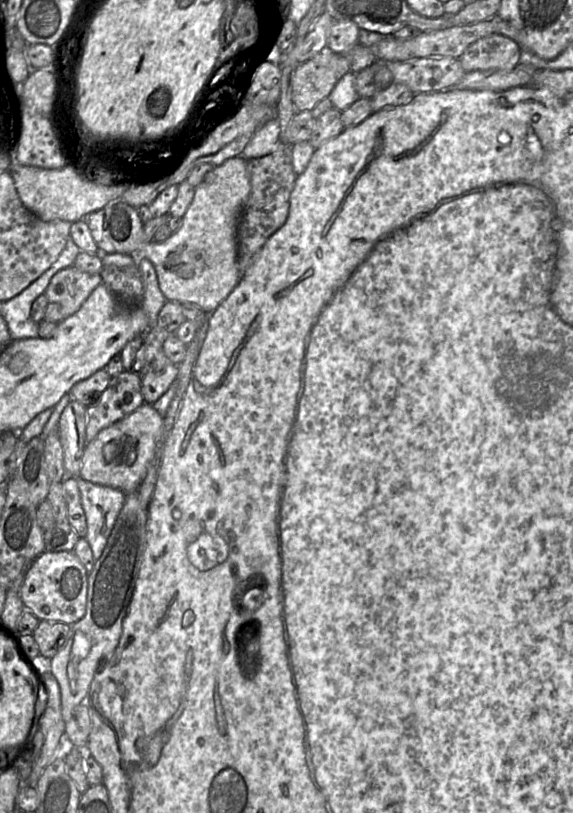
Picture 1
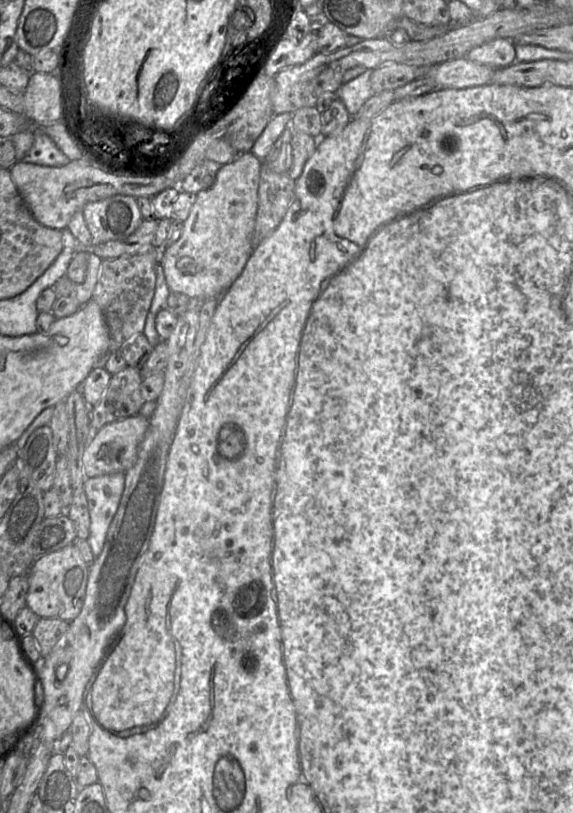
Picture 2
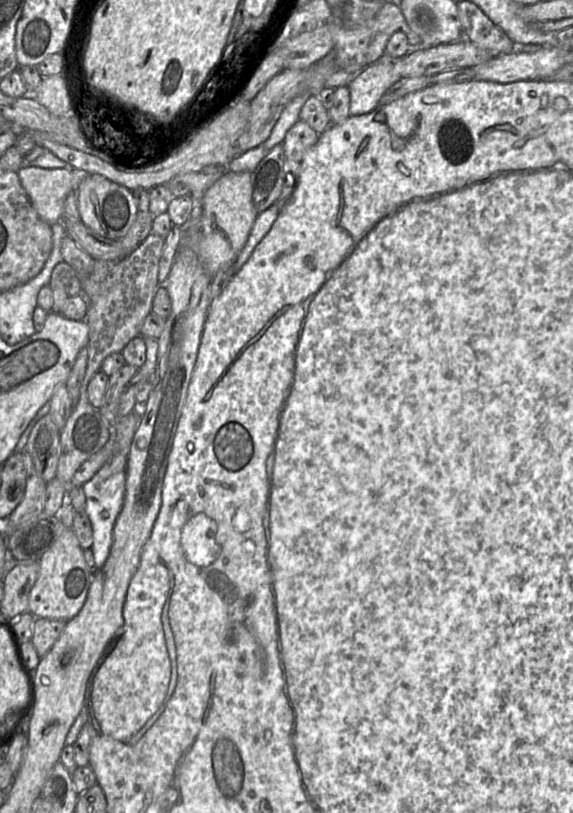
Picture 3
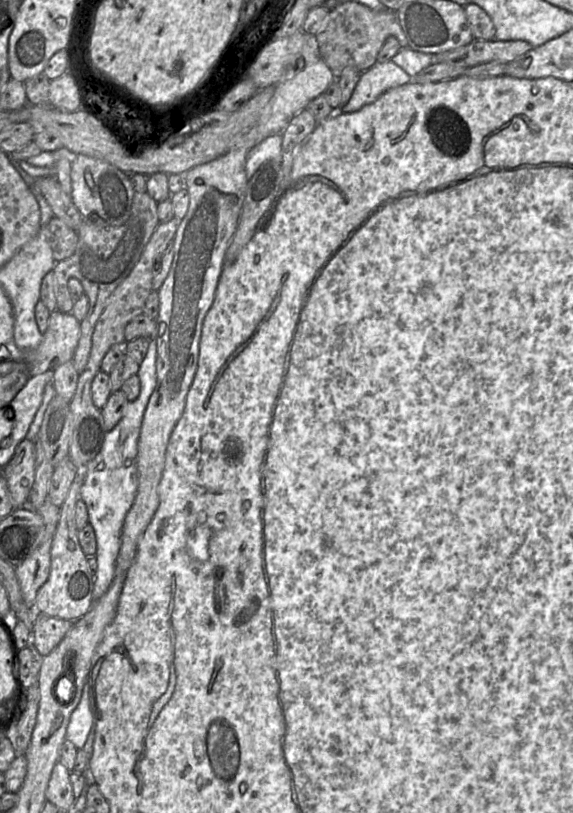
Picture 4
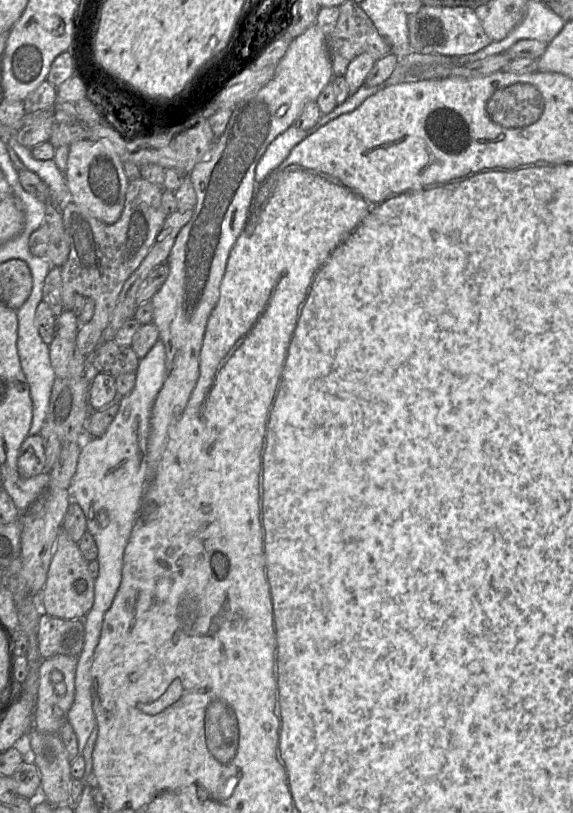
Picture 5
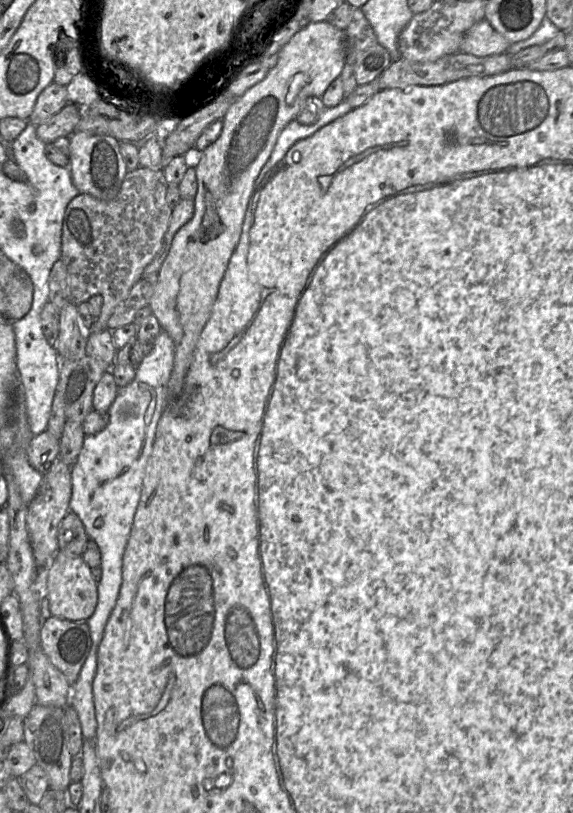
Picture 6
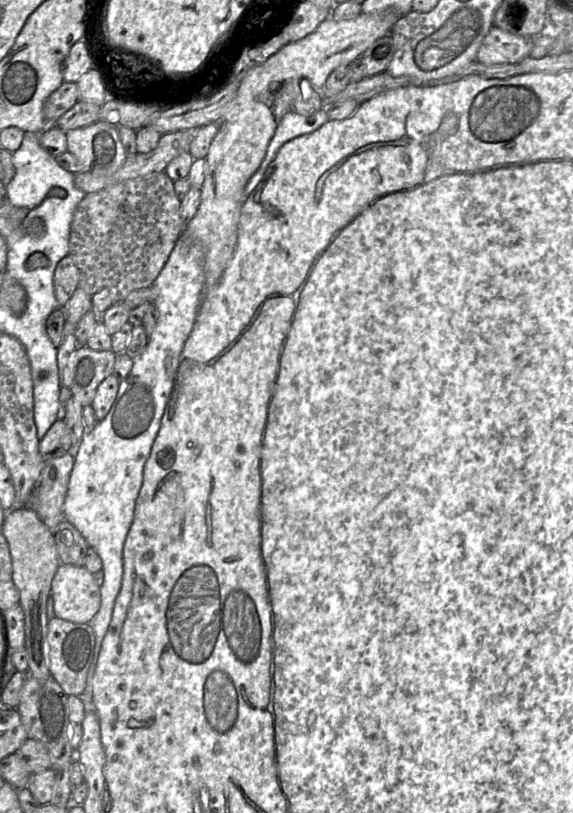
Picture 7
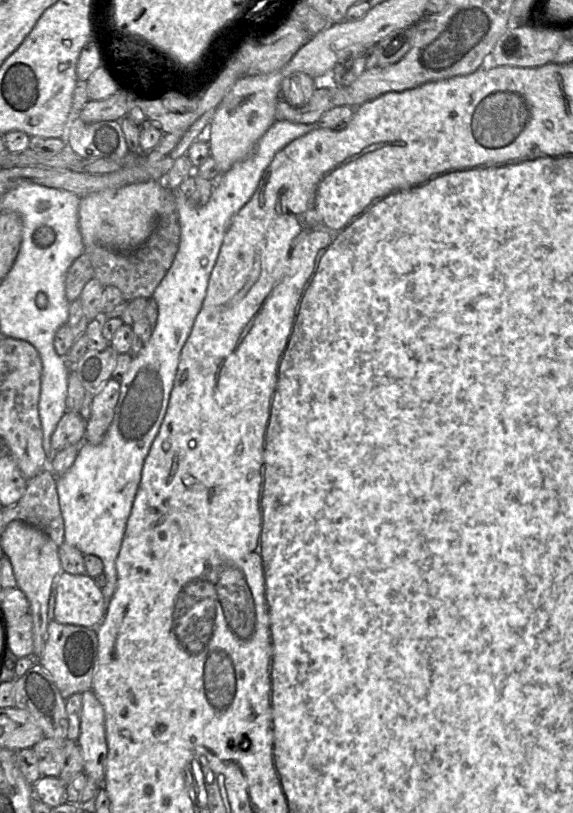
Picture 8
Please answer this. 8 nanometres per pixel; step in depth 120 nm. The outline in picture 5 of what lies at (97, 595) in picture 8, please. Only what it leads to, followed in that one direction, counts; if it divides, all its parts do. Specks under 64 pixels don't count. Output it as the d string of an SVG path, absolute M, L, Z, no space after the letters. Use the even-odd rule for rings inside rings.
M61 531L56 540L44 587L38 594L39 607L44 613L56 618L83 619L94 603L94 582L78 543Z

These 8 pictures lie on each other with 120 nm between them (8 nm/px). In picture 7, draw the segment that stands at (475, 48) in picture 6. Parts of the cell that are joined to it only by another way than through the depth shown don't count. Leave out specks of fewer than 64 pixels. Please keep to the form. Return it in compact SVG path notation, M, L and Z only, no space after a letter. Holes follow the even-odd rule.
M493 25L477 53L477 61L487 65L517 63L530 55L531 37L506 32Z

